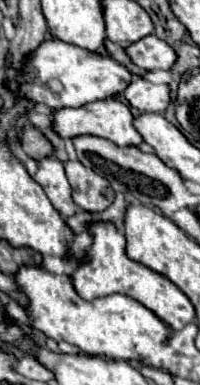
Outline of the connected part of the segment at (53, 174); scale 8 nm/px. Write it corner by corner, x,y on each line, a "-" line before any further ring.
46,157
38,161
38,171
34,175
34,181
44,189
44,193
48,195
48,199
62,217
72,217
76,213
78,207
72,201
72,189
66,179
64,165
58,159

